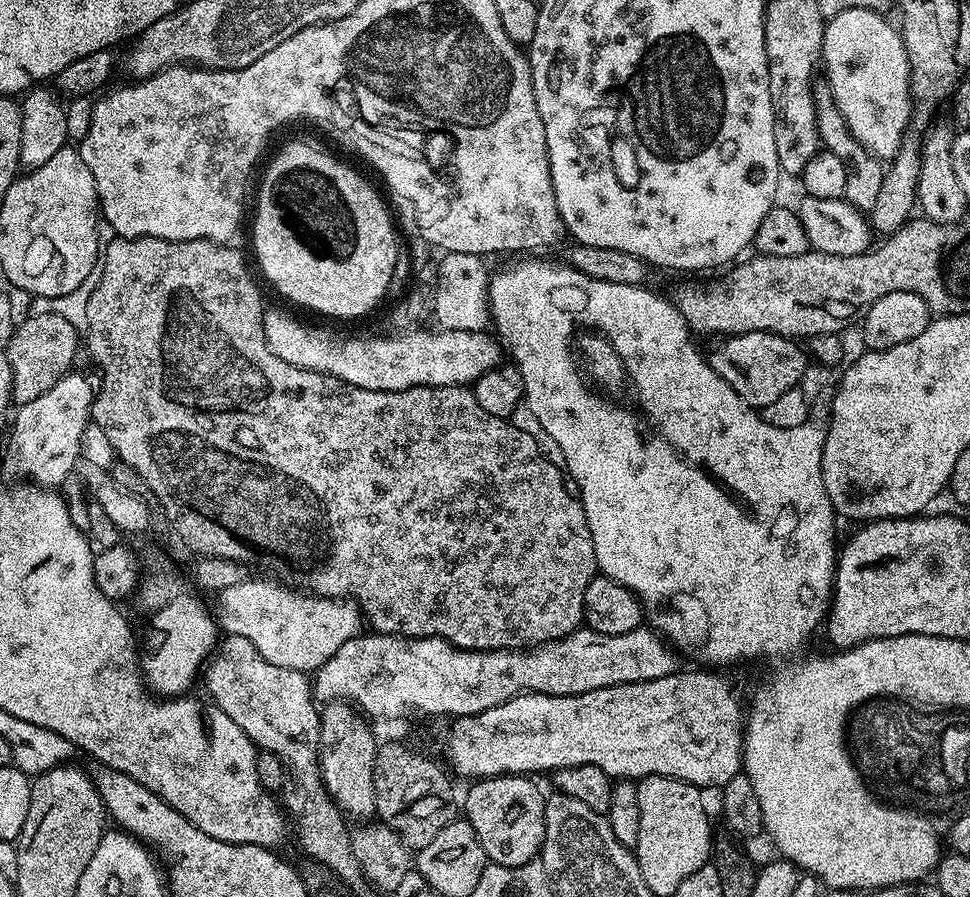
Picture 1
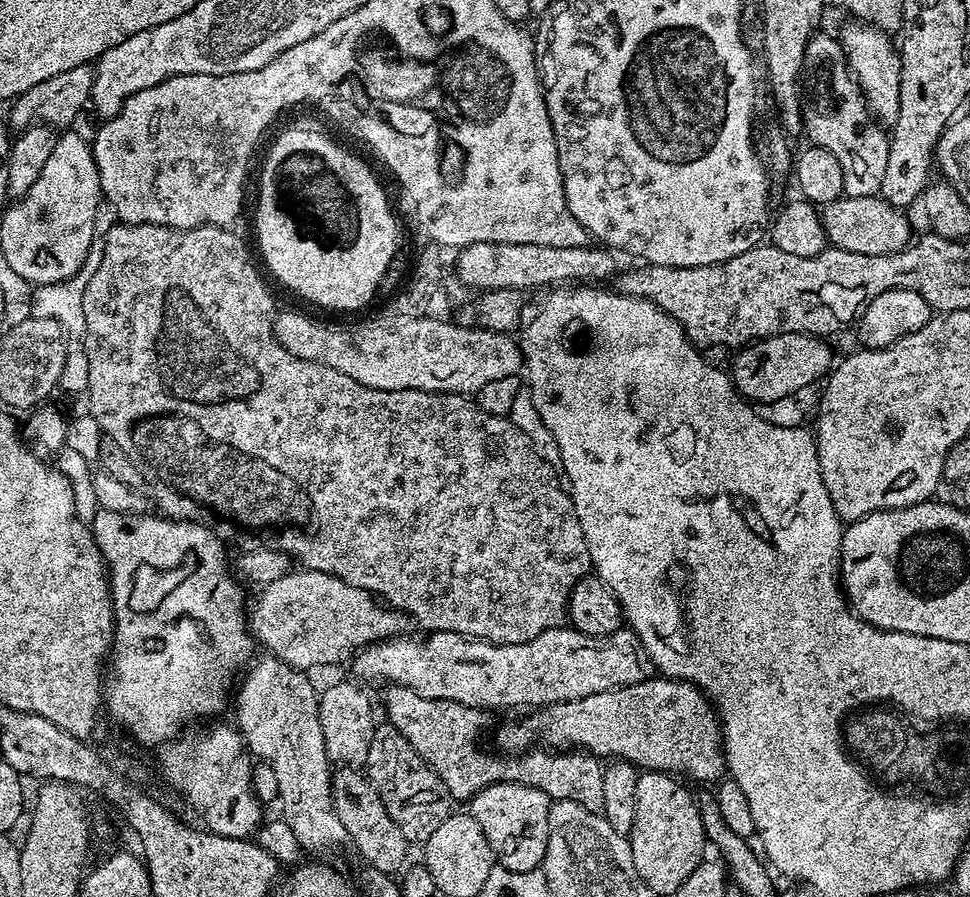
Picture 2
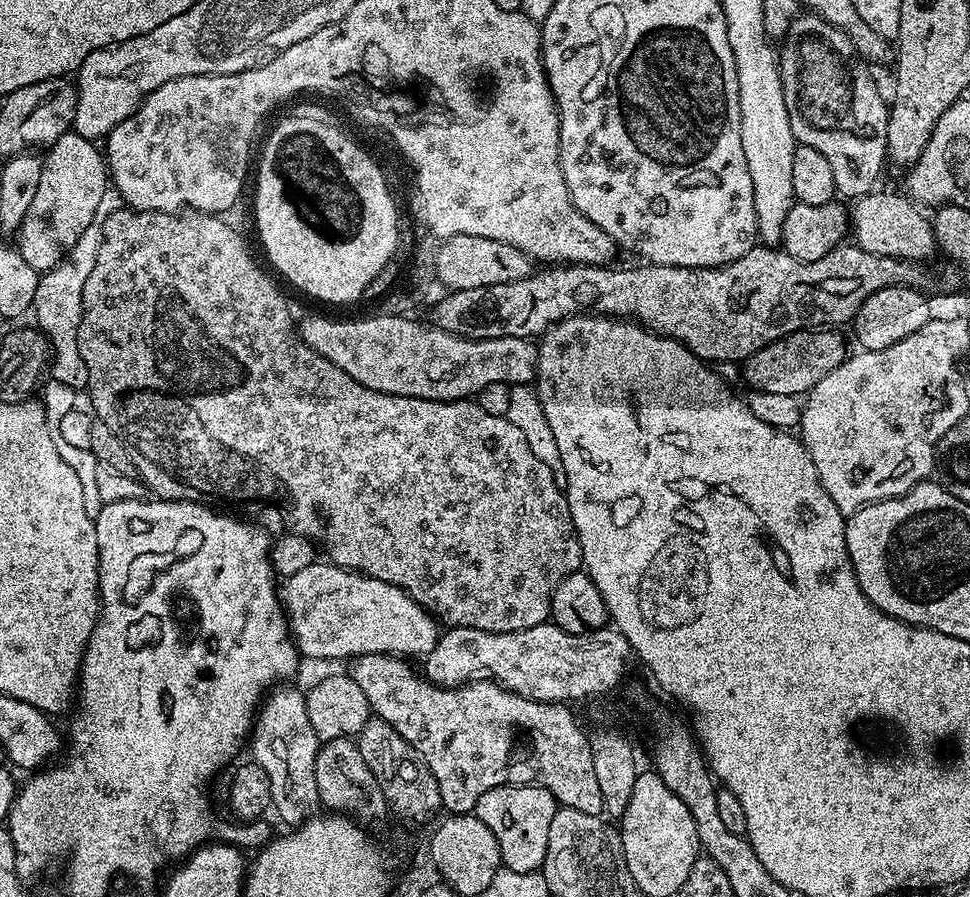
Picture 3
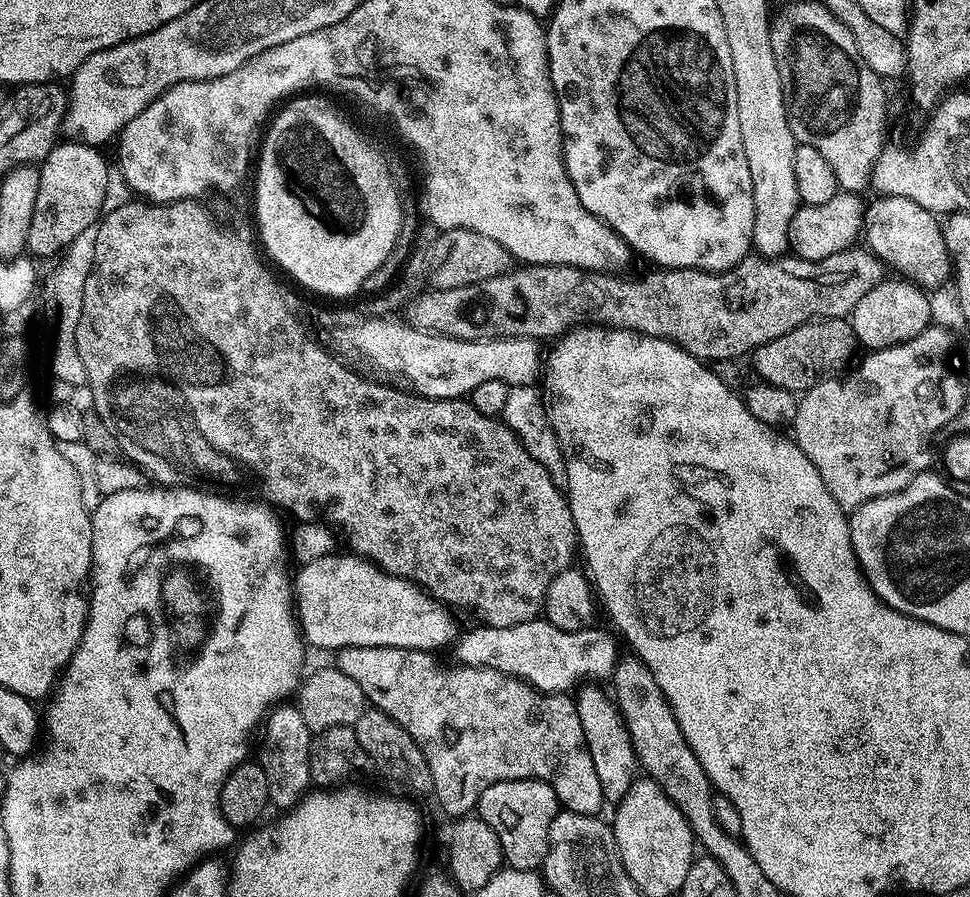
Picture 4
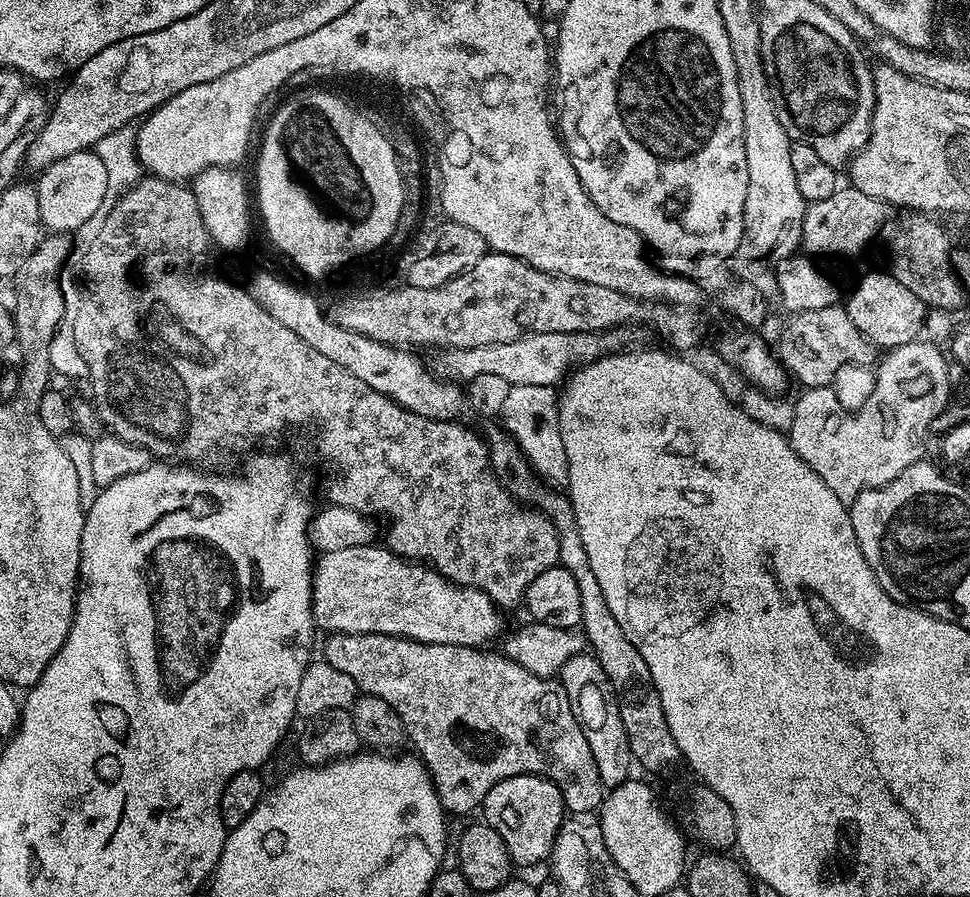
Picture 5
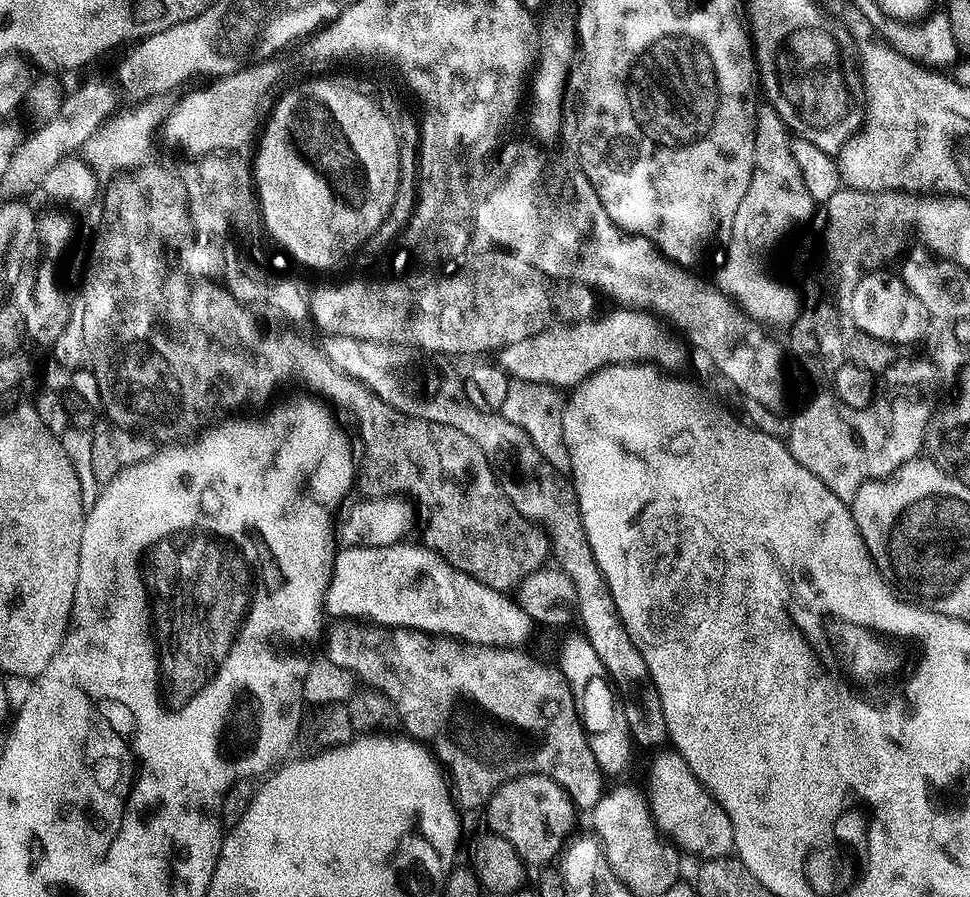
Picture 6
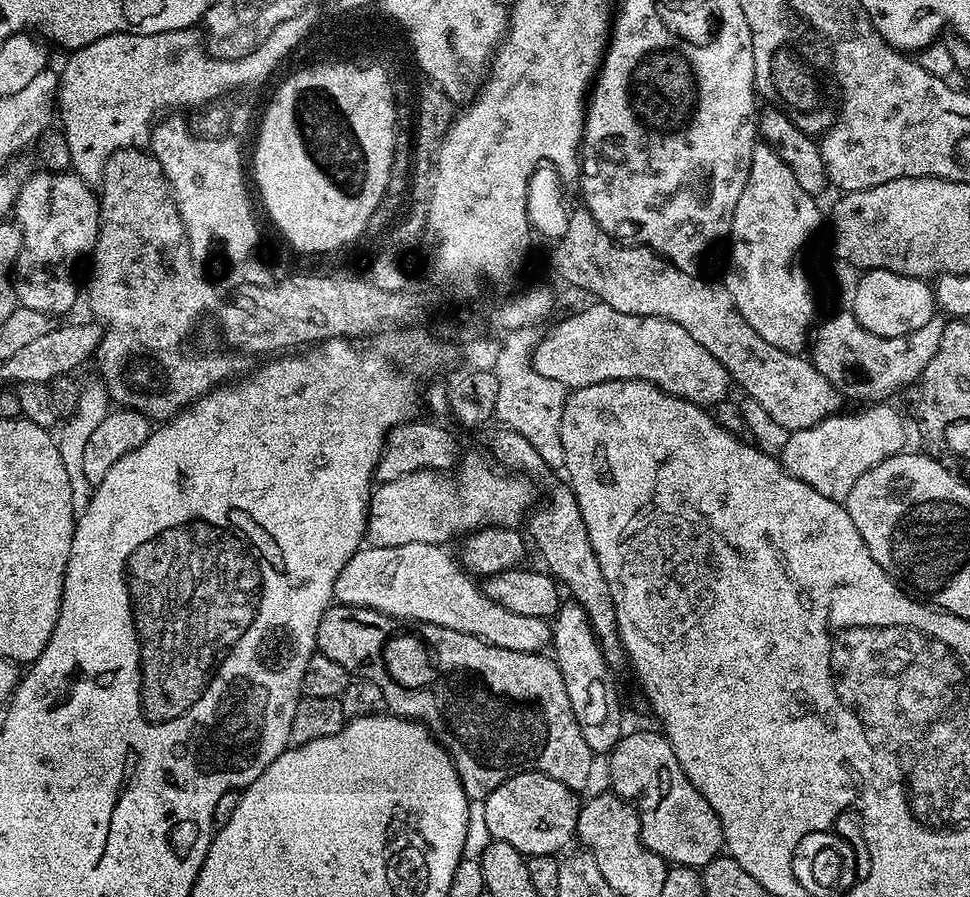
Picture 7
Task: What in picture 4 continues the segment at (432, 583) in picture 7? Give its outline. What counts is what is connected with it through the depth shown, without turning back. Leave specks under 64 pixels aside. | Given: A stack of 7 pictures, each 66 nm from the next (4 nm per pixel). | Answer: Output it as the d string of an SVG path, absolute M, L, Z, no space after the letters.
M333 554L303 565L294 576L294 607L300 621L300 631L309 645L339 650L346 646L398 646L410 650L432 652L457 639L453 609L441 604L419 584L384 572L371 560L355 554Z

